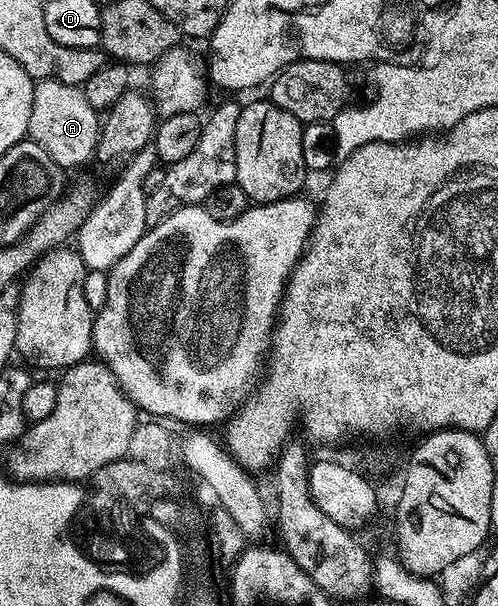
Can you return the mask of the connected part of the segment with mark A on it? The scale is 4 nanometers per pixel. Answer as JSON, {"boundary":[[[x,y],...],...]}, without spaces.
{"boundary":[[[55,80],[34,84],[27,137],[43,147],[43,151],[47,151],[47,155],[51,155],[51,159],[55,159],[61,169],[72,171],[76,165],[85,165],[89,160],[94,160],[98,136],[99,113],[91,107],[91,103],[87,103],[87,95],[82,86]]]}

